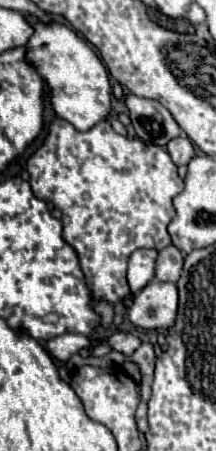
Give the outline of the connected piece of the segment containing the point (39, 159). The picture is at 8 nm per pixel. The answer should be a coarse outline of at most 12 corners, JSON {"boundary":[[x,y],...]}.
{"boundary":[[56,118],[28,160],[94,300],[128,296],[184,188],[170,154]]}

